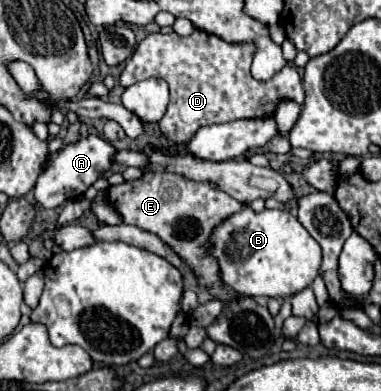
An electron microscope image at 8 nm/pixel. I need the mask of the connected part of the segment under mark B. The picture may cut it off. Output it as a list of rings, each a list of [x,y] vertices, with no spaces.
[[[244,207],[240,213],[234,213],[214,229],[210,249],[222,267],[224,283],[230,285],[232,289],[240,289],[242,295],[250,297],[264,295],[284,299],[300,293],[316,279],[322,257],[320,245],[310,237],[310,233],[300,225],[300,221],[294,215],[286,213],[284,209],[264,209],[262,213],[254,213],[250,207]]]

